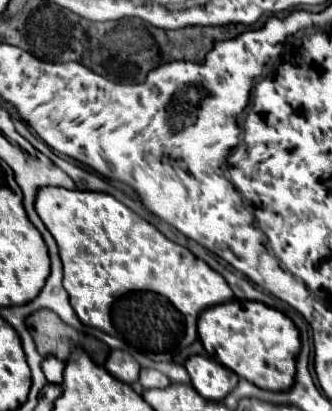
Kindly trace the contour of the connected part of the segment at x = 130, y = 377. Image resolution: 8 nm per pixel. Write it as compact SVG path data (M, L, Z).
M112 350L104 366L114 378L126 384L134 384L140 374L140 364L124 350Z

